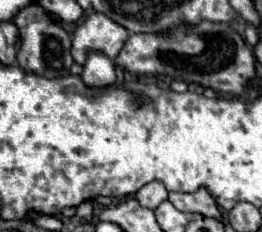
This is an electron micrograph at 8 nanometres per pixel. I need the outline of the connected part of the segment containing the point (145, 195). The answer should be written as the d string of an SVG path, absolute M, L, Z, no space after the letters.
M151 181L151 183L147 183L145 187L141 187L135 193L135 199L139 201L141 207L157 209L159 203L163 203L167 199L167 189L165 189L165 185L161 181Z

